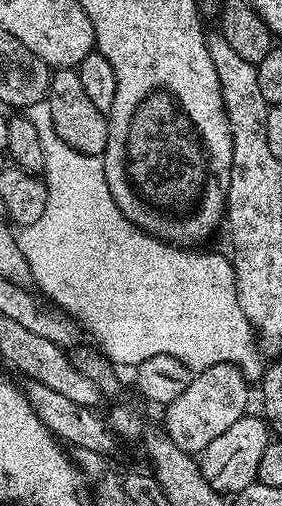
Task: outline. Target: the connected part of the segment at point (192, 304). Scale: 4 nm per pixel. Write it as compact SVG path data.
M72 151L64 155L62 161L46 160L43 180L49 187L49 194L43 215L16 234L27 267L31 267L33 285L56 308L68 313L78 326L85 328L86 325L97 340L96 348L114 366L135 367L143 363L143 359L151 359L151 355L171 355L190 371L227 363L239 367L246 381L260 382L266 366L253 324L243 315L243 307L239 307L232 260L226 254L224 257L221 253L197 253L201 251L170 245L152 237L131 223L131 219L119 211L115 199L111 199L111 187L107 187L105 163L101 157Z

